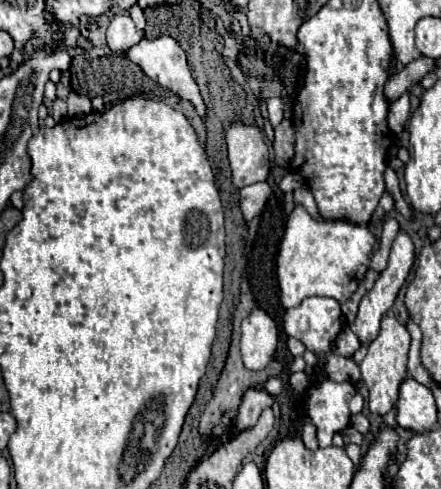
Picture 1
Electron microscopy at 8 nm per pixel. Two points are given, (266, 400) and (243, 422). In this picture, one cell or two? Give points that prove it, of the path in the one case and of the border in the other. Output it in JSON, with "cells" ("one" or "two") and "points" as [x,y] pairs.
{"cells":"one","points":[[244,407]]}

